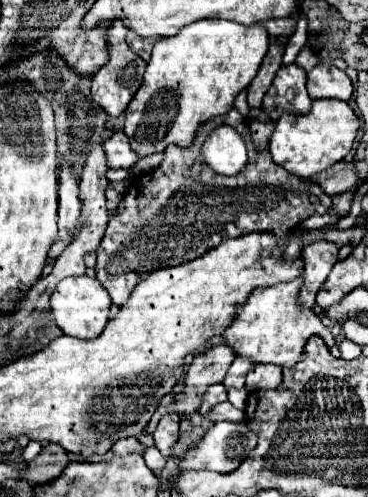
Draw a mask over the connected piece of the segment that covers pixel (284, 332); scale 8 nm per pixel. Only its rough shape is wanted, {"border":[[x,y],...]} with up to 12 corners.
{"border":[[302,278],[254,288],[224,344],[294,366],[310,336],[334,344],[298,302]]}

